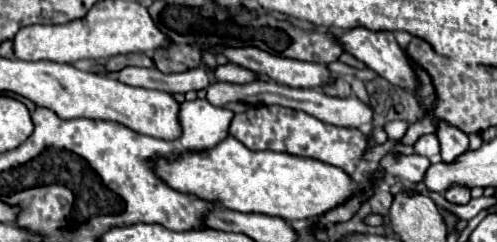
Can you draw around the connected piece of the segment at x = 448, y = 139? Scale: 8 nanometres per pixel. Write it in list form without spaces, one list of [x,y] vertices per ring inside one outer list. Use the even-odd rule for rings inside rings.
[[[437,122],[437,138],[441,142],[443,162],[453,162],[459,154],[463,154],[469,148],[467,134],[449,126],[447,122]]]

